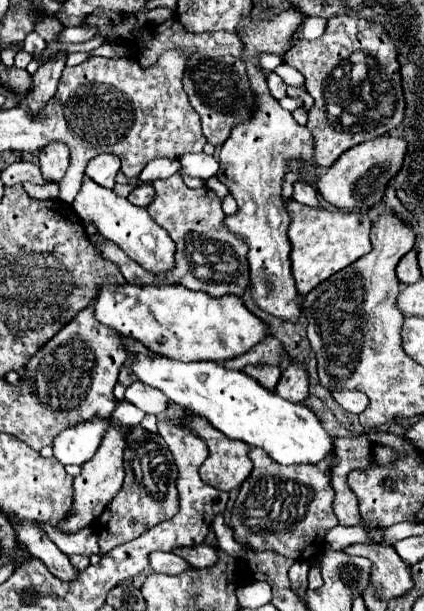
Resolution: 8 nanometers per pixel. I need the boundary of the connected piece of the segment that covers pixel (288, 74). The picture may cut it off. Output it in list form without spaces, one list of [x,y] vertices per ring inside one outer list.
[[[281,64],[275,72],[281,76],[281,80],[283,80],[287,86],[293,86],[293,88],[301,88],[301,86],[305,86],[305,84],[303,84],[305,78],[303,78],[297,70],[293,70],[289,64]]]

